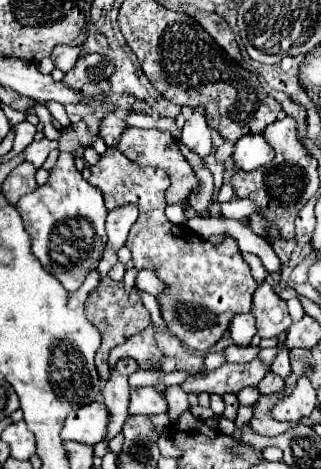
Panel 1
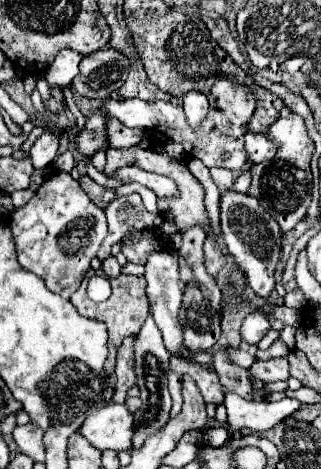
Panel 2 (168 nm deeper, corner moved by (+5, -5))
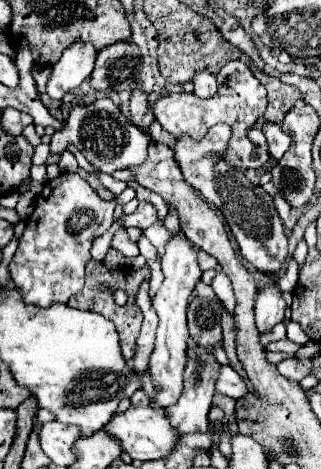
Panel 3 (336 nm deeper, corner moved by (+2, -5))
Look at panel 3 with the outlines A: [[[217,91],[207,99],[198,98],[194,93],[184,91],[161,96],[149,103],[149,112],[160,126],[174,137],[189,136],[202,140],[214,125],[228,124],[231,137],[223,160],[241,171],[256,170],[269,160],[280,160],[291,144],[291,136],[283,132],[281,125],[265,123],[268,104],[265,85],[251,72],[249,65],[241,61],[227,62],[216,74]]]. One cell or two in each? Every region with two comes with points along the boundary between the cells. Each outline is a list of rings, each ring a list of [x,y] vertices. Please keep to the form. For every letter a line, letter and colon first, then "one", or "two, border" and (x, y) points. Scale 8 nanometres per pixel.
A: two, border (264, 122), (262, 133), (268, 146), (270, 159)

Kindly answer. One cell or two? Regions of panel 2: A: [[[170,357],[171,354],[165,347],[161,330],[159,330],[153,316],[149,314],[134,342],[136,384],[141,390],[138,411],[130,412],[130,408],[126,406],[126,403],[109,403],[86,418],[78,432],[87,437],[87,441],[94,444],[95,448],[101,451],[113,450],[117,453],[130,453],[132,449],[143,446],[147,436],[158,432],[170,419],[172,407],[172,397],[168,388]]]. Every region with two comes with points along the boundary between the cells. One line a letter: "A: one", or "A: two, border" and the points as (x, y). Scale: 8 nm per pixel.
A: two, border (134, 413), (134, 431), (134, 448)

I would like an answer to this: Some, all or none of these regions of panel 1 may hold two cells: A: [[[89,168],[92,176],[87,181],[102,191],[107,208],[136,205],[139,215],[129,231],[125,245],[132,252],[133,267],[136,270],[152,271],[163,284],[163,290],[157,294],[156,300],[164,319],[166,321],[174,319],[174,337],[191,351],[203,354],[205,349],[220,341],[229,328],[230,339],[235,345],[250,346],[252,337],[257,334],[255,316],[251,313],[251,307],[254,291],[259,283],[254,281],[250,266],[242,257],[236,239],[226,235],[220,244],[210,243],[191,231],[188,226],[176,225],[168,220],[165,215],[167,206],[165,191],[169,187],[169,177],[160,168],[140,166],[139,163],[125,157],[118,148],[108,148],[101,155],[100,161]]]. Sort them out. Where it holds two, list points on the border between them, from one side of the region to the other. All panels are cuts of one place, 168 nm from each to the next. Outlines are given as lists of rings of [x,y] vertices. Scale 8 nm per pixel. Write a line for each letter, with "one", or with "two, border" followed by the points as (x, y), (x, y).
A: two, border (250, 312), (234, 314), (229, 321), (229, 327)

